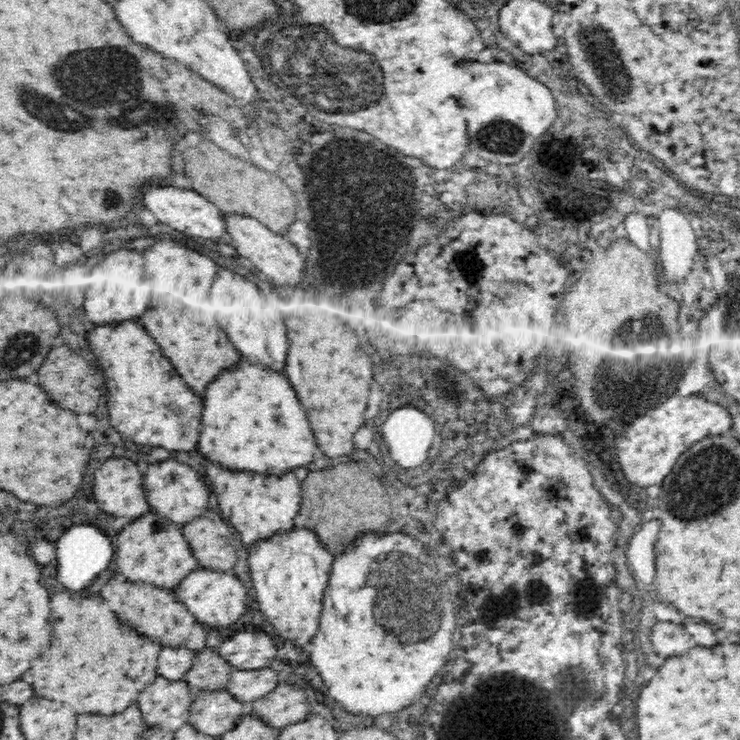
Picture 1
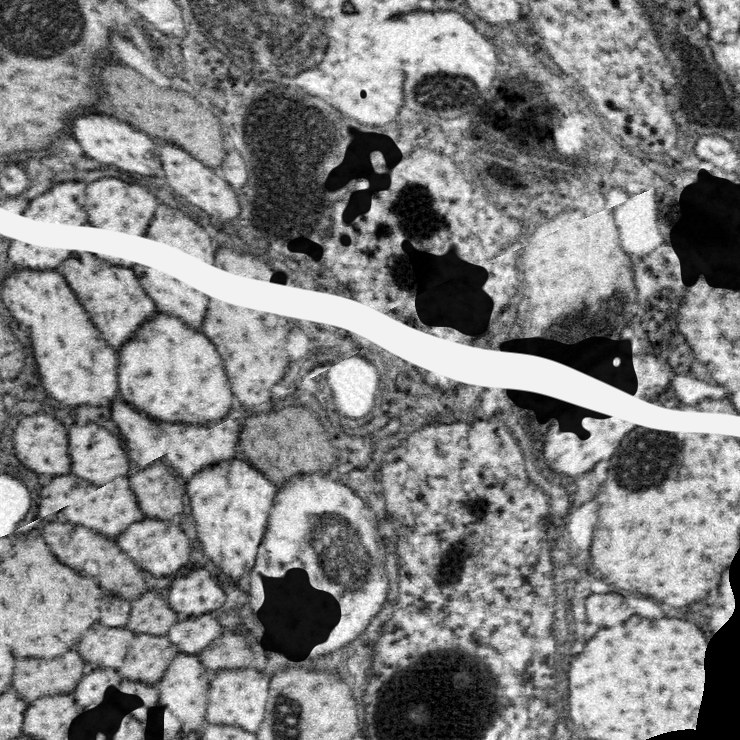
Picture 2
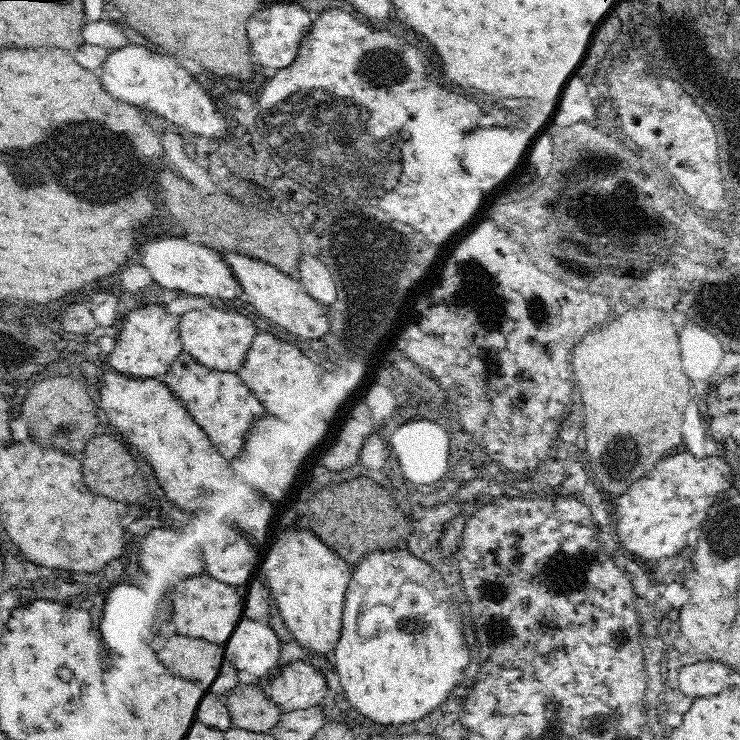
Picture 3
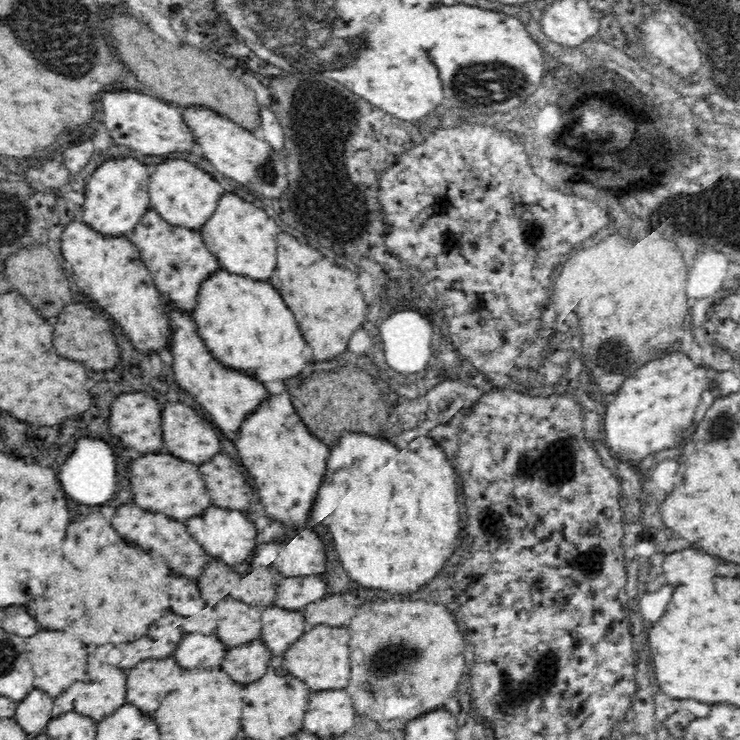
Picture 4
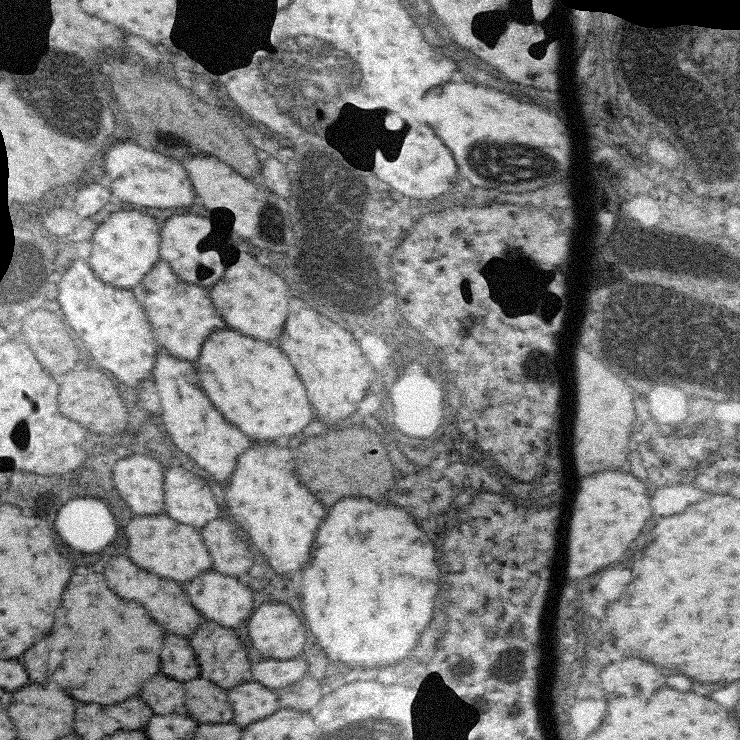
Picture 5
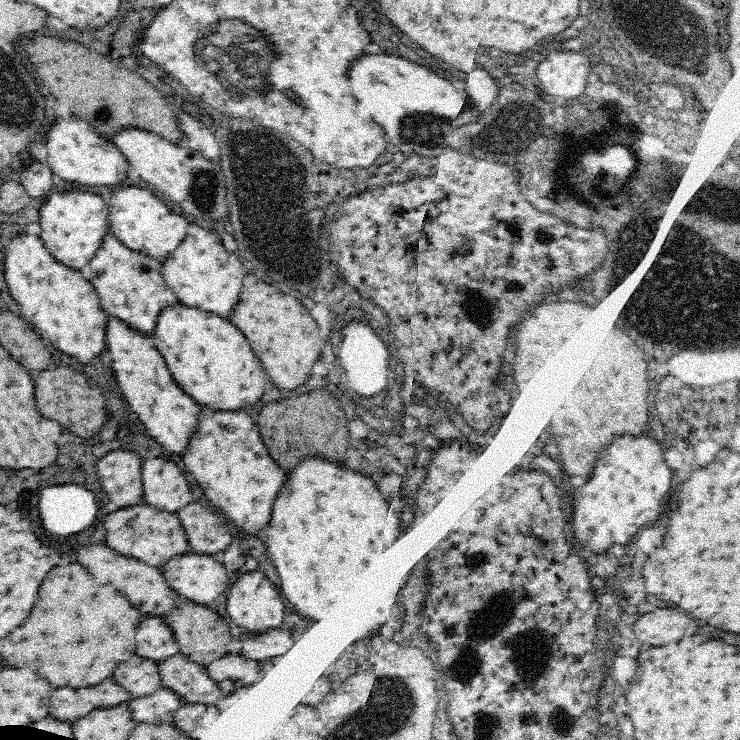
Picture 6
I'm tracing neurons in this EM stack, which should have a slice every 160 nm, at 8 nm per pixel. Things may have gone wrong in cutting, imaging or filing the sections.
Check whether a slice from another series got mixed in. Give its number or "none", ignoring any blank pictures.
none

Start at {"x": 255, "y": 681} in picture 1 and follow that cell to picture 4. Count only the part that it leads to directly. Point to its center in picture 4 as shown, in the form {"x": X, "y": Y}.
{"x": 295, "y": 594}

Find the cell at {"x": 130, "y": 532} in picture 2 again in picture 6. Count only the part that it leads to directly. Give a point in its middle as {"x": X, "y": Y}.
{"x": 201, "y": 579}

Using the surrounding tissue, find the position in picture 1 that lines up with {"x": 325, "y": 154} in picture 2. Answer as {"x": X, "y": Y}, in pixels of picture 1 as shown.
{"x": 377, "y": 201}

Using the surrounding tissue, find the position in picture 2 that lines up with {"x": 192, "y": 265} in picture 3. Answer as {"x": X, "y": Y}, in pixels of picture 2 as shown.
{"x": 100, "y": 129}

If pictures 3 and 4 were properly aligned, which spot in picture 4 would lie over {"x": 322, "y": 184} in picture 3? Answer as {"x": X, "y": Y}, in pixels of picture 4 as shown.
{"x": 301, "y": 58}

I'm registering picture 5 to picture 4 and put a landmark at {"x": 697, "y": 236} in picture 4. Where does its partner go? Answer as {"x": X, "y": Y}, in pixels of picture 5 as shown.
{"x": 651, "y": 347}

